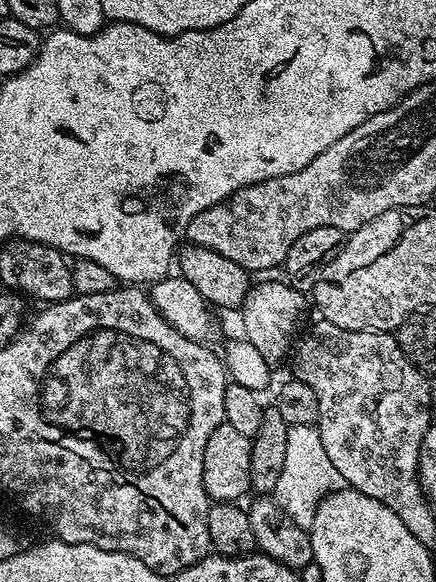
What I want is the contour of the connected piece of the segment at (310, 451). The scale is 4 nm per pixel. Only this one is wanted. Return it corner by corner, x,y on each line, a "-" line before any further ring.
290,425
282,474
271,494
276,504
297,526
308,529
313,525
314,513
322,499
327,494
344,488
344,485
342,476
323,448
316,426

